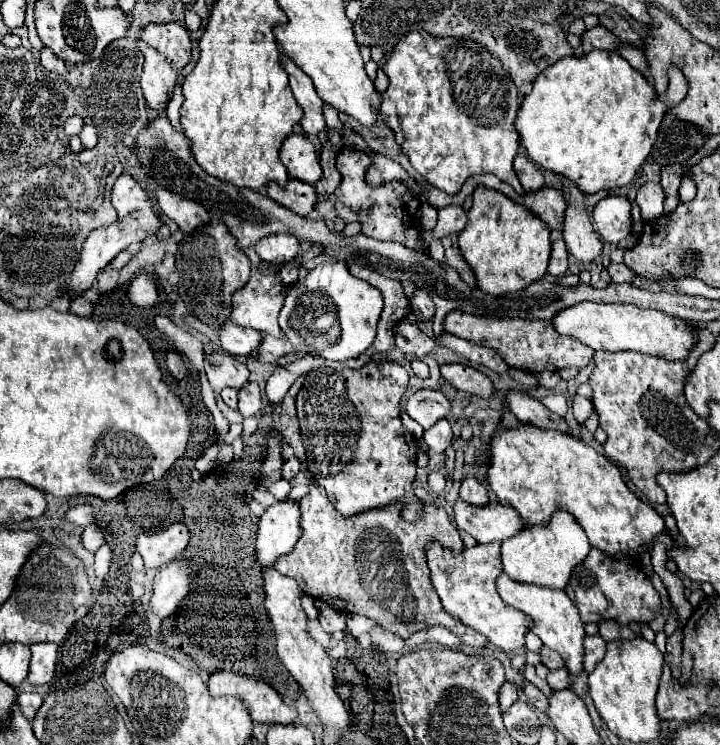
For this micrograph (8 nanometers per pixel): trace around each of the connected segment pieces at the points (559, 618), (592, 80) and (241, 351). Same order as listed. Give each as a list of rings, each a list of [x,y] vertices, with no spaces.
[[[500,573],[500,577],[496,579],[496,589],[498,589],[498,595],[504,599],[504,603],[508,603],[510,607],[522,611],[524,615],[528,615],[532,619],[530,631],[536,633],[546,647],[550,647],[552,651],[558,651],[562,655],[570,673],[582,671],[582,655],[584,655],[582,641],[586,635],[584,623],[578,615],[578,609],[574,607],[574,603],[568,599],[568,595],[564,591],[554,591],[550,587],[534,587],[534,585],[514,583],[506,573]]]
[[[590,51],[590,55],[582,55],[582,57],[568,57],[568,59],[562,59],[554,65],[550,65],[546,71],[542,71],[538,75],[538,79],[534,81],[534,89],[530,95],[526,95],[520,111],[518,111],[518,117],[516,117],[516,129],[518,129],[518,135],[520,135],[520,141],[522,145],[526,147],[526,155],[536,163],[536,165],[542,165],[544,169],[552,171],[552,173],[558,173],[558,175],[564,175],[568,179],[572,179],[584,193],[596,193],[600,189],[616,189],[616,187],[622,187],[622,185],[628,185],[636,171],[642,167],[642,163],[646,161],[646,157],[650,155],[652,151],[652,145],[658,137],[658,129],[662,125],[662,119],[664,115],[670,111],[670,107],[678,105],[686,93],[688,93],[688,83],[686,83],[686,77],[682,75],[682,71],[678,71],[678,67],[670,67],[668,71],[668,89],[666,93],[658,95],[654,91],[654,87],[650,85],[650,81],[640,73],[640,71],[634,71],[630,67],[630,63],[626,63],[626,59],[622,59],[616,51]]]
[[[224,323],[214,331],[218,335],[218,347],[228,355],[250,355],[250,351],[256,349],[262,339],[258,331],[234,323]]]

